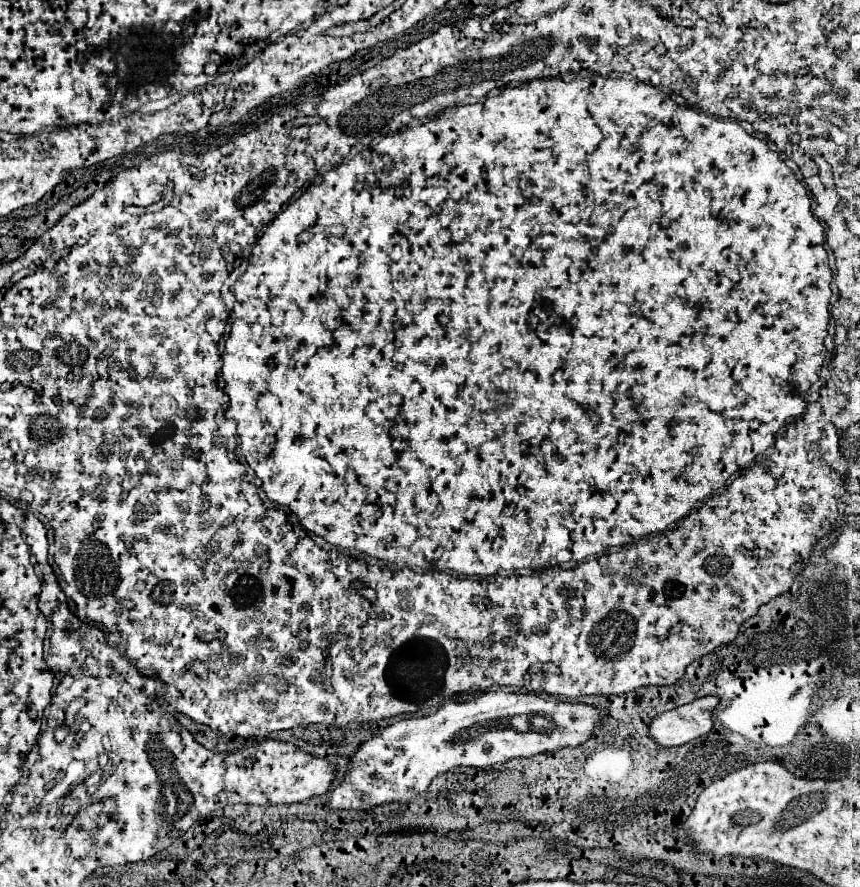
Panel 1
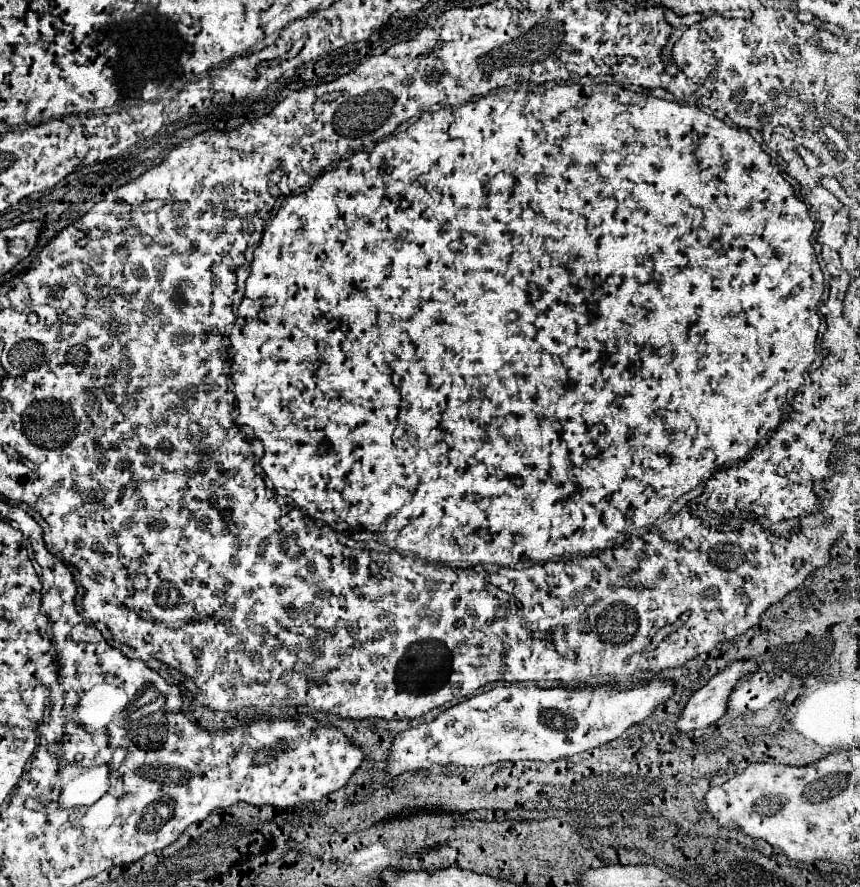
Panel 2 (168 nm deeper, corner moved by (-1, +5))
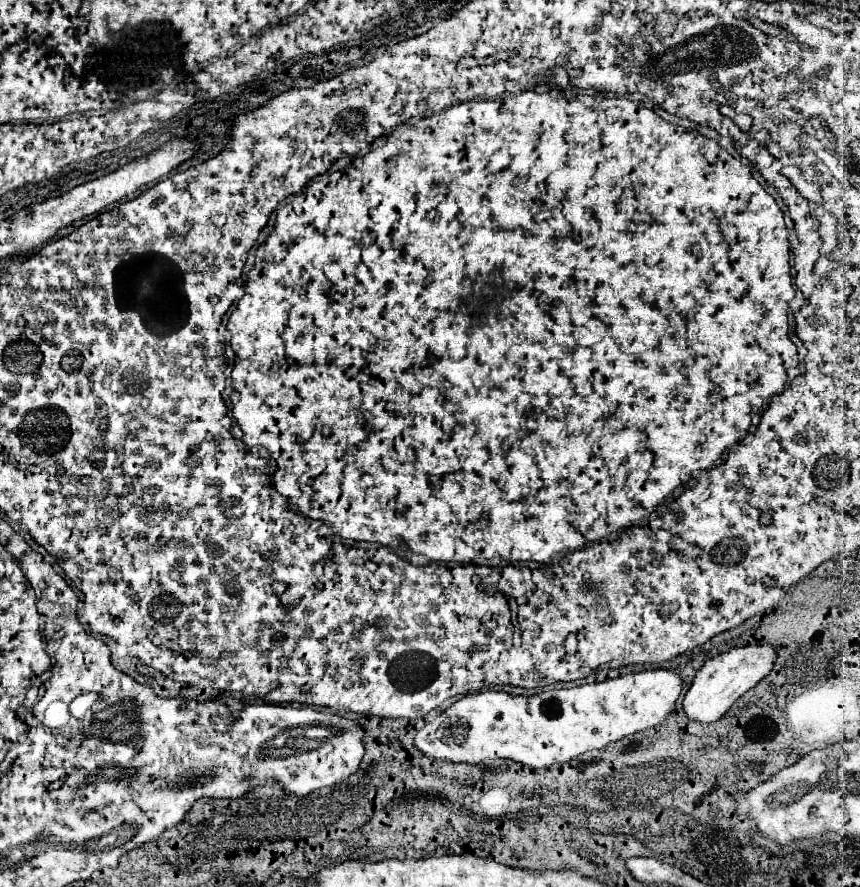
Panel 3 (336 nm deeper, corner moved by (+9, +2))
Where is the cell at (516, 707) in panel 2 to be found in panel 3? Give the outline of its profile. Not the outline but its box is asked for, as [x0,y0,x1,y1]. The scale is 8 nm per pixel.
[416,668,682,768]

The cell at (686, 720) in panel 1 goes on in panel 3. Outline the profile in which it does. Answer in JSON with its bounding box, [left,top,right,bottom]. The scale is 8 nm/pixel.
[684,644,778,722]

